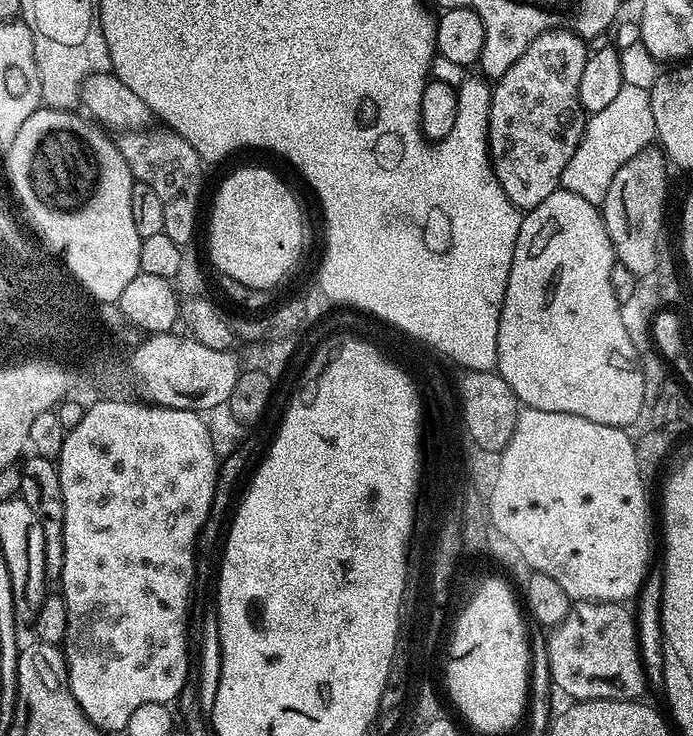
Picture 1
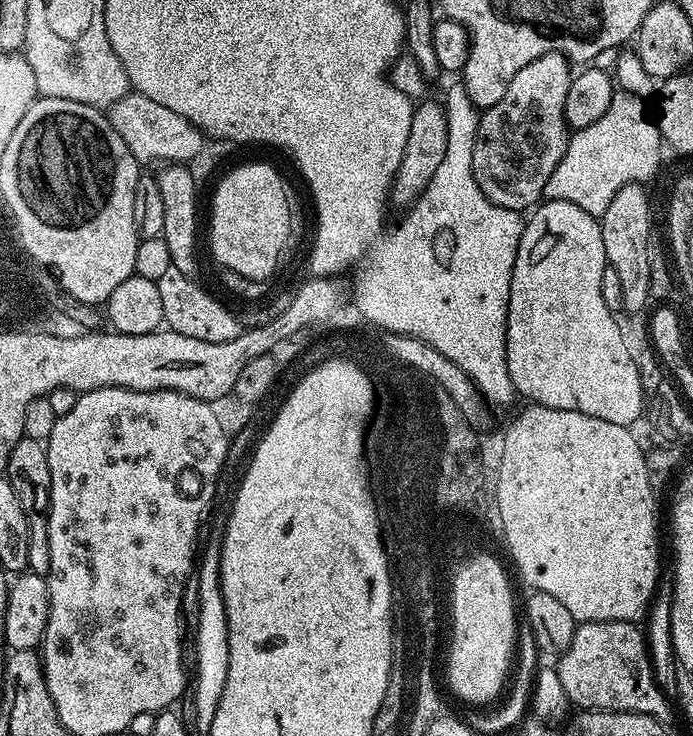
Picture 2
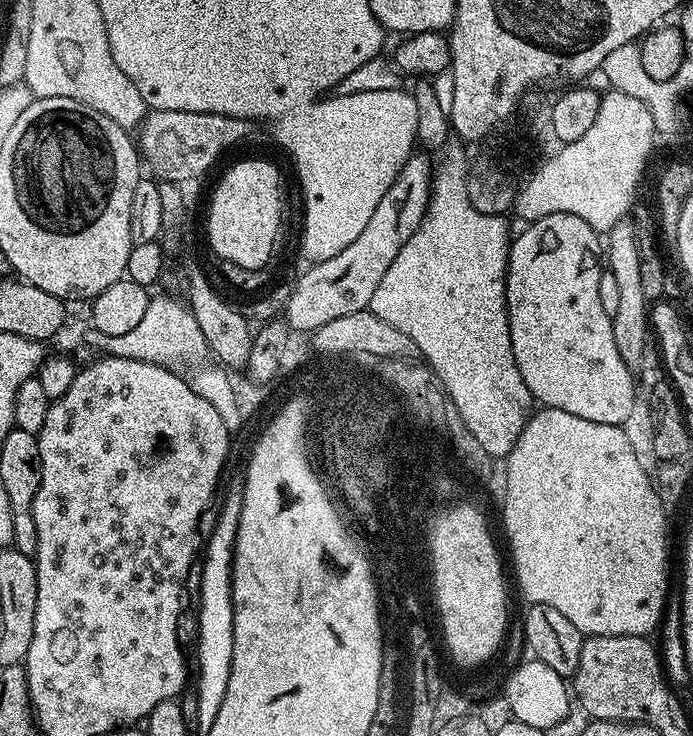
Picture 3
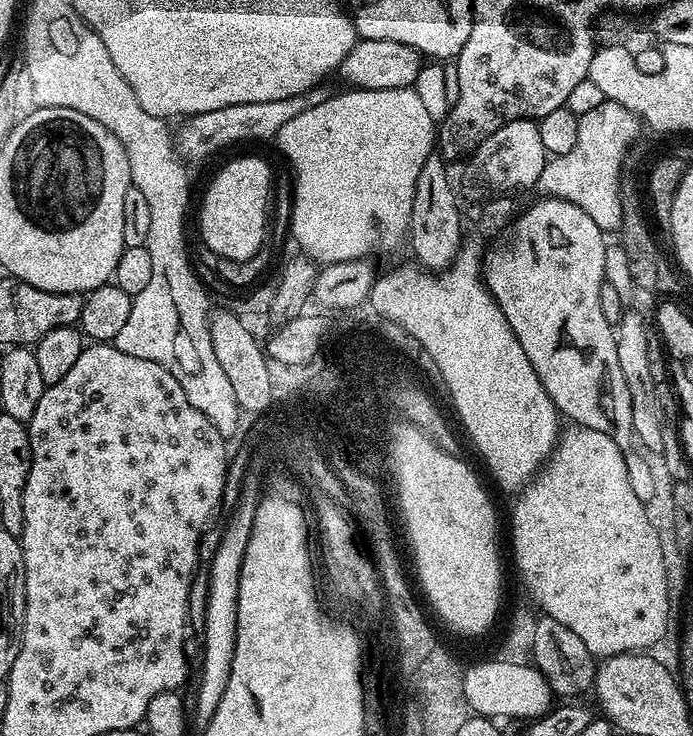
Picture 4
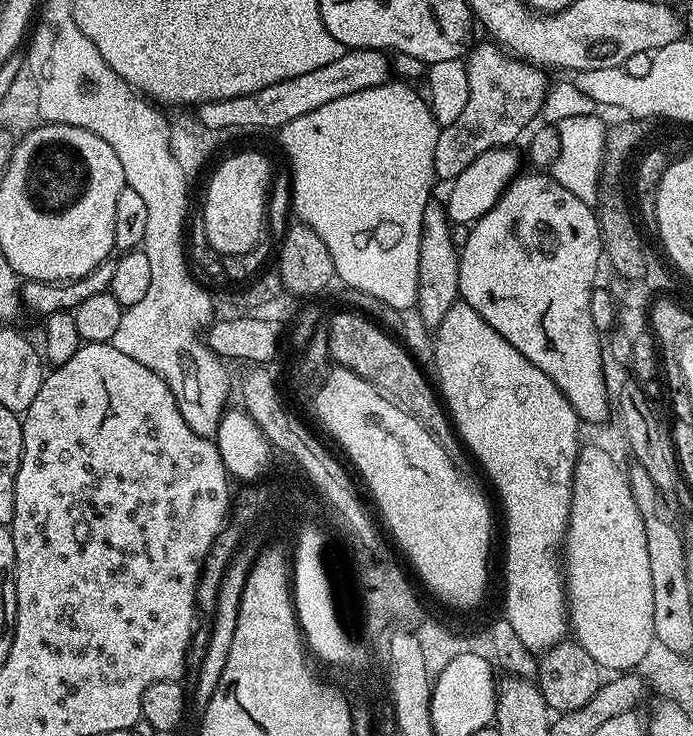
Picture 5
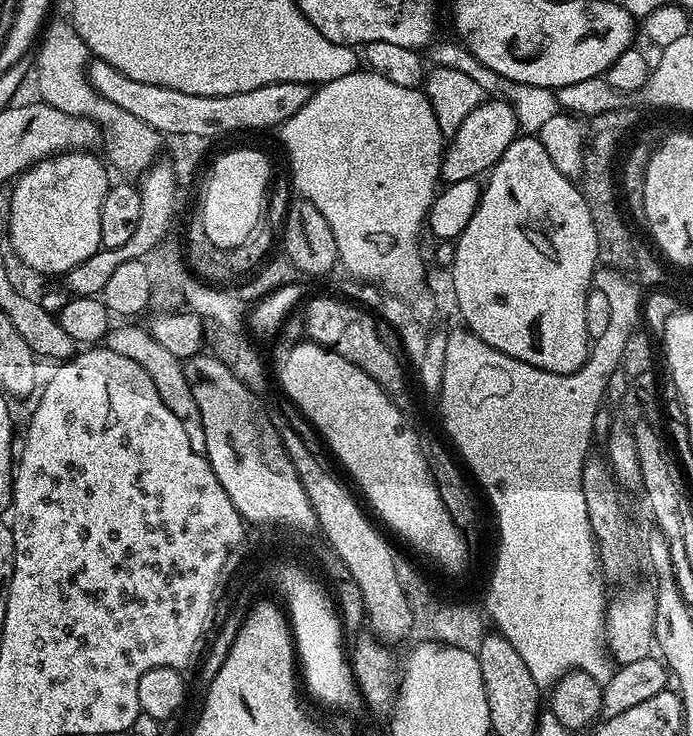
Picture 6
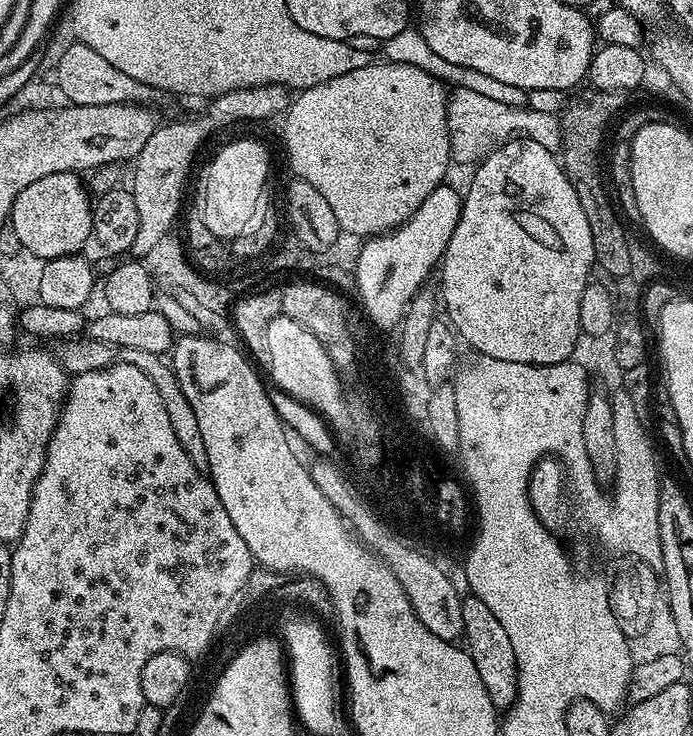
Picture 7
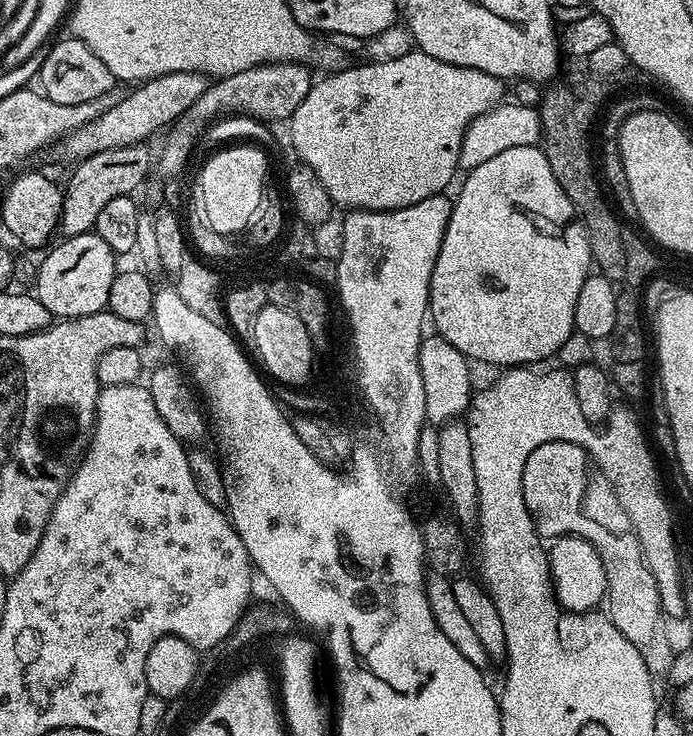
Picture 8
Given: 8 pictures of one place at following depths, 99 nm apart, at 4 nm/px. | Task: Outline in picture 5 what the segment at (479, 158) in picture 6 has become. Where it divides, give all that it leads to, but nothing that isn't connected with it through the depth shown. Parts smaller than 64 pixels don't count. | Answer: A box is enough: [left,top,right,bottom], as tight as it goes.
[434,43,550,182]

